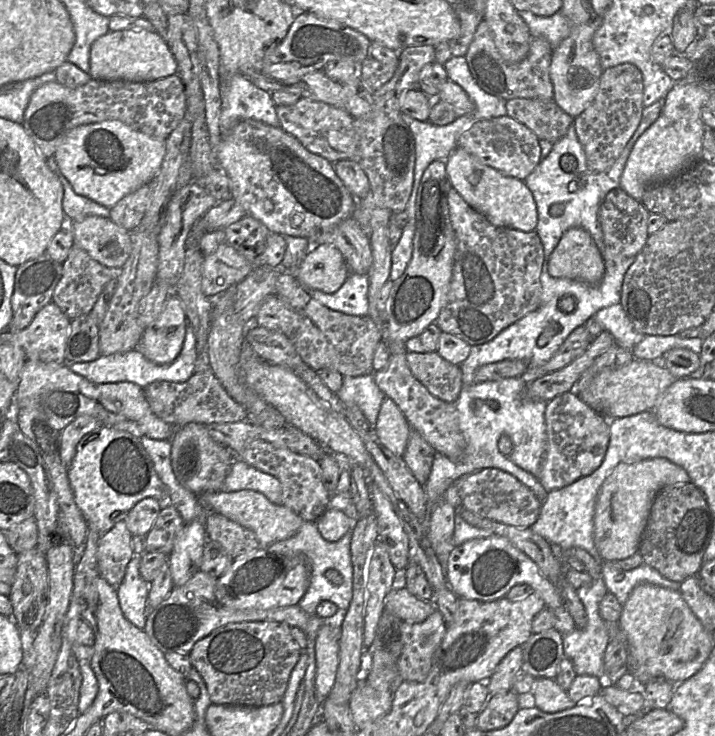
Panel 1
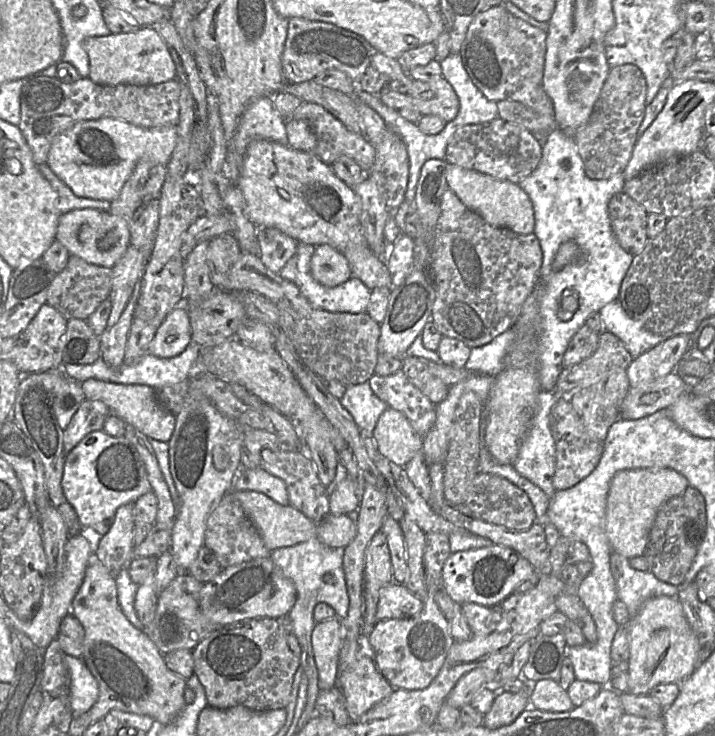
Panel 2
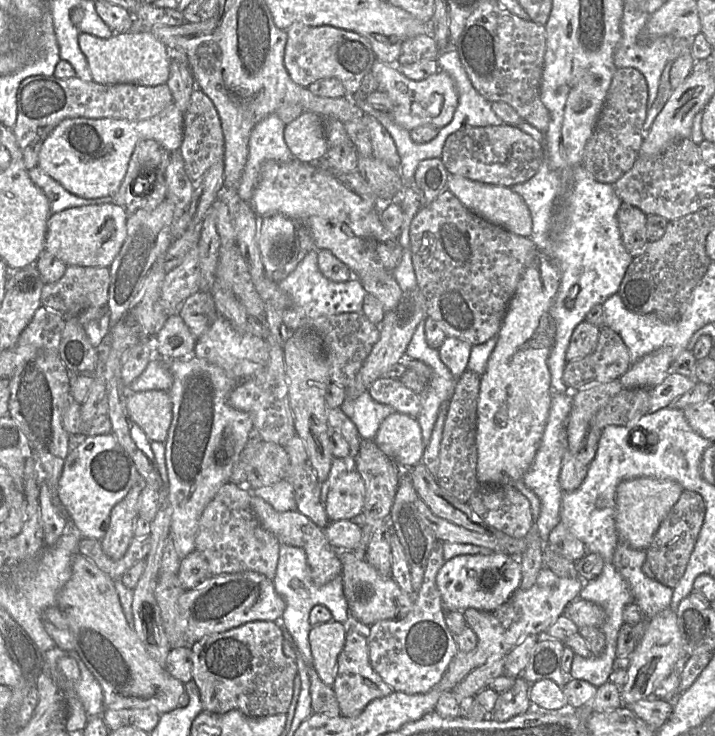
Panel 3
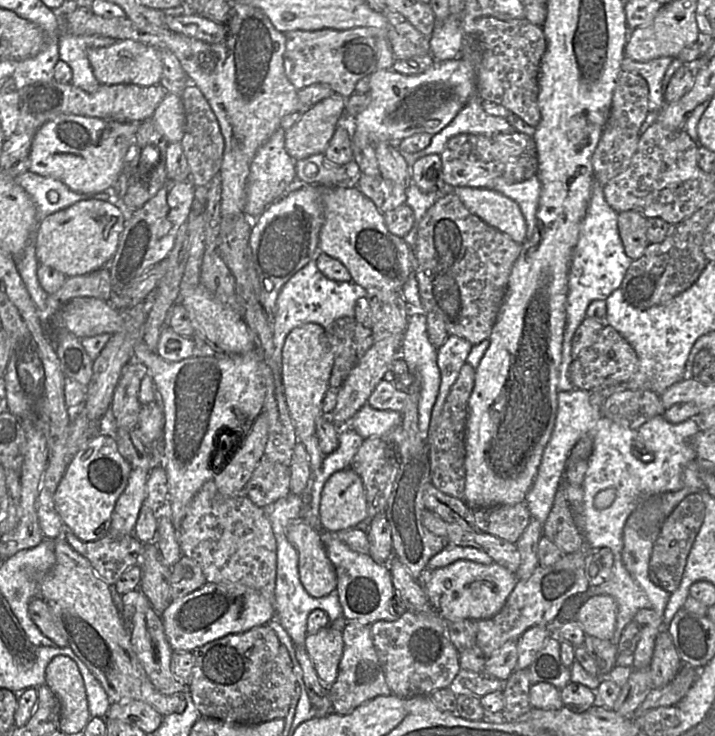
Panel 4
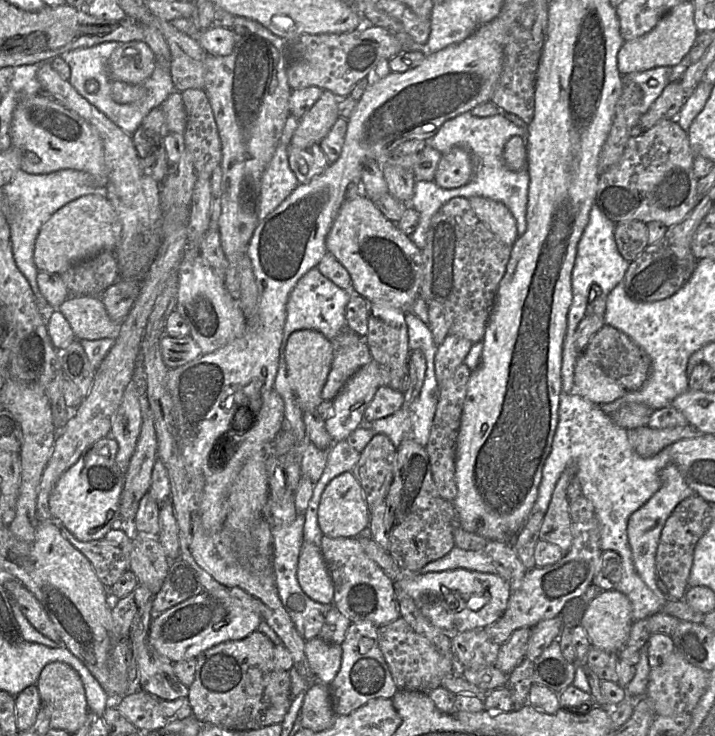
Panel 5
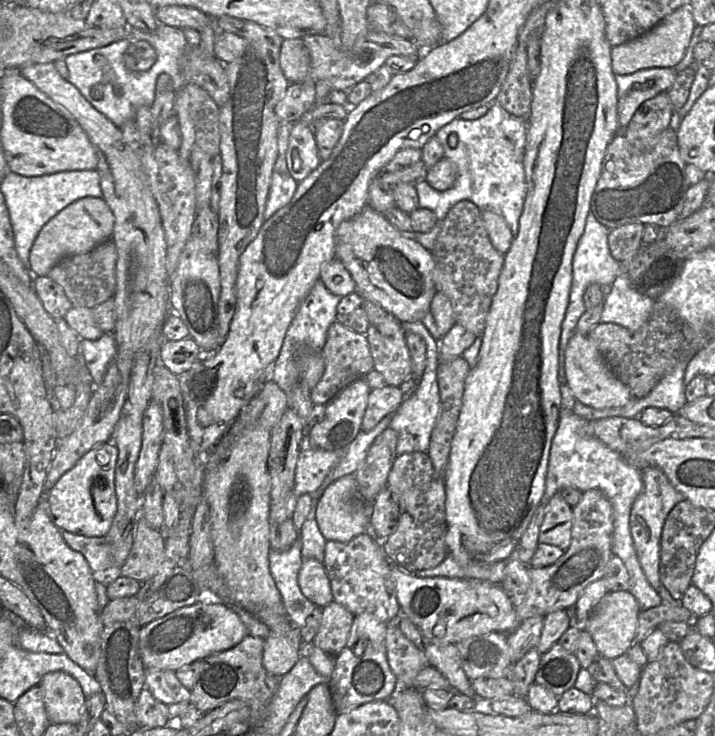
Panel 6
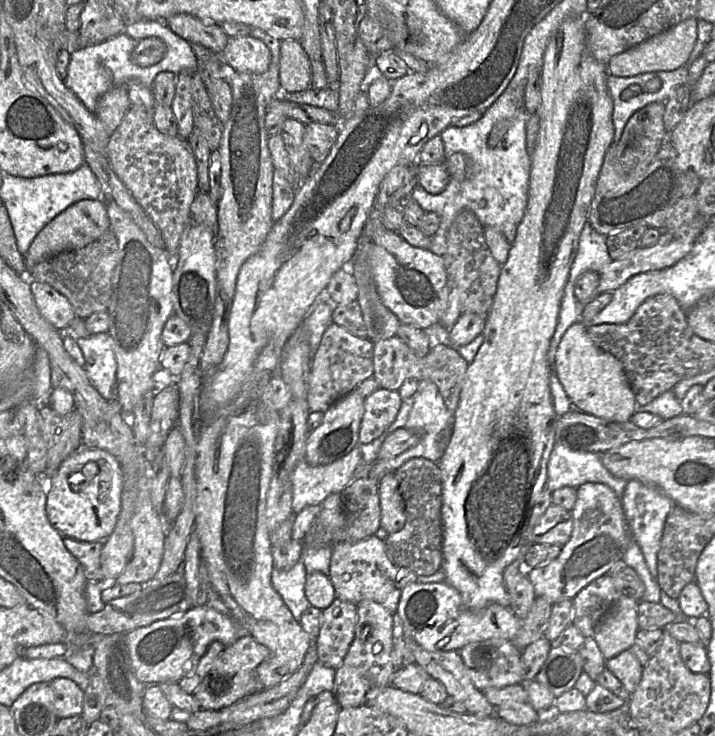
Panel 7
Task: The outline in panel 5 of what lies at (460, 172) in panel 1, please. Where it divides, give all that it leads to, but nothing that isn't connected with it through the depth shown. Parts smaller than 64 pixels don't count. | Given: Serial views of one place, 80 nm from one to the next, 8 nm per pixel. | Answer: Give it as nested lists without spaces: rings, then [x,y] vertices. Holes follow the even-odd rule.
[[[480,196],[468,198],[476,216],[504,244],[512,246],[519,237],[516,221],[501,202]]]

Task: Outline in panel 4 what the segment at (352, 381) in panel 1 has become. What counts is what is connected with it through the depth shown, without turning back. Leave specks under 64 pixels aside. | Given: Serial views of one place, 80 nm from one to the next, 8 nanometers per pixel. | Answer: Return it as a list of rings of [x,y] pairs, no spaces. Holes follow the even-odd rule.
[[[365,404],[349,421],[349,428],[363,439],[383,437],[402,425],[402,413],[393,410],[378,410]]]

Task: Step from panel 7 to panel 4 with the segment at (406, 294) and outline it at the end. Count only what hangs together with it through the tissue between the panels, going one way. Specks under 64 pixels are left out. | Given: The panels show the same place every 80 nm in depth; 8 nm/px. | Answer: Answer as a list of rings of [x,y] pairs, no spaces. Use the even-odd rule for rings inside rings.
[[[356,186],[323,187],[322,206],[324,221],[319,233],[319,253],[339,260],[350,272],[352,281],[365,290],[390,289],[401,292],[409,276],[414,273],[413,249],[401,237],[392,234],[385,223],[384,214]]]

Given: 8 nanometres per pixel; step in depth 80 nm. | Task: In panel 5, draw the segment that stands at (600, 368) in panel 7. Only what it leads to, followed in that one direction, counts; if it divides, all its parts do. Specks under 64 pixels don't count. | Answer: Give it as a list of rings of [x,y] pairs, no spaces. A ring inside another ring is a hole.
[[[582,353],[576,359],[574,391],[597,405],[613,402],[626,393],[620,383],[607,376]]]

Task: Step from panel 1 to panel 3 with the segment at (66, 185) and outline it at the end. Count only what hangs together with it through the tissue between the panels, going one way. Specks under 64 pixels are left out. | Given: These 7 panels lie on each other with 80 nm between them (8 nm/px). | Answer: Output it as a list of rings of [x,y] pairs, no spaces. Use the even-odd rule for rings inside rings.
[[[39,167],[28,172],[32,182],[46,195],[51,214],[80,206],[112,203],[112,196],[86,199],[70,193],[61,184],[43,172]]]

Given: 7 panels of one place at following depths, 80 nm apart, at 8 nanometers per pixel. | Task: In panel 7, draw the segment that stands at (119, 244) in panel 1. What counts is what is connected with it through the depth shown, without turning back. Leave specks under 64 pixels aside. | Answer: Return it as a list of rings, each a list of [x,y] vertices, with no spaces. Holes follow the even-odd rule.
[[[80,200],[50,221],[36,236],[27,254],[24,256],[27,270],[64,251],[78,250],[98,240],[110,229],[105,203],[100,200]]]

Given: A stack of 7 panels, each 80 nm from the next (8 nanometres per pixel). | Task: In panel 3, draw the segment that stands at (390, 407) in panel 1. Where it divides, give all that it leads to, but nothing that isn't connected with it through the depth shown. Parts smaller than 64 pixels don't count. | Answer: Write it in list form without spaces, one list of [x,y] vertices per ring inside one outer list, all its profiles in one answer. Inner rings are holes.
[[[396,411],[382,421],[374,441],[403,469],[411,469],[418,464],[425,449],[417,419]]]

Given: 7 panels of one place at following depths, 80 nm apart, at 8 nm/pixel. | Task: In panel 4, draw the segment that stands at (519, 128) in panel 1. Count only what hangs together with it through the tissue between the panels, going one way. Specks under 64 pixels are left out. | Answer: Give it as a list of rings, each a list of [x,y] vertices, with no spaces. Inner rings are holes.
[[[519,131],[492,135],[458,134],[449,139],[440,156],[443,180],[448,187],[494,189],[500,184],[527,180],[538,170],[533,137]]]

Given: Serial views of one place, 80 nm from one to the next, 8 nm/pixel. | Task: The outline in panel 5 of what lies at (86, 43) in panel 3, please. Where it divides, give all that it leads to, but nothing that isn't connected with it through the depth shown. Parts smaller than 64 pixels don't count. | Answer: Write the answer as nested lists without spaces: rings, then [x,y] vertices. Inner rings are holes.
[[[131,41],[117,47],[107,65],[114,82],[141,85],[152,75],[156,58],[145,41]]]

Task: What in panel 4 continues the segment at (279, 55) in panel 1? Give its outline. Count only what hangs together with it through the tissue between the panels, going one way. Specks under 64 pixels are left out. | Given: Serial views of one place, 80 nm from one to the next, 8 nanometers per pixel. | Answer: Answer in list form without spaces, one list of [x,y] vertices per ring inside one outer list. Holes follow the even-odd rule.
[[[357,27],[345,30],[295,30],[285,33],[285,35],[284,70],[296,90],[299,91],[313,84],[328,84],[335,93],[344,98],[349,98],[355,93],[356,83],[360,79],[369,77],[377,69],[377,39],[387,38],[386,29],[376,27]]]

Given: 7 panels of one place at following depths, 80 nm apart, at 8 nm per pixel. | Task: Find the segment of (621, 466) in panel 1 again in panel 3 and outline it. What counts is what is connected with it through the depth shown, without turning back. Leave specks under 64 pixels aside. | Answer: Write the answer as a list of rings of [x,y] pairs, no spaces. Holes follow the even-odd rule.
[[[638,477],[622,481],[616,489],[615,523],[620,541],[634,549],[647,550],[661,522],[683,493],[682,486],[672,480]]]

